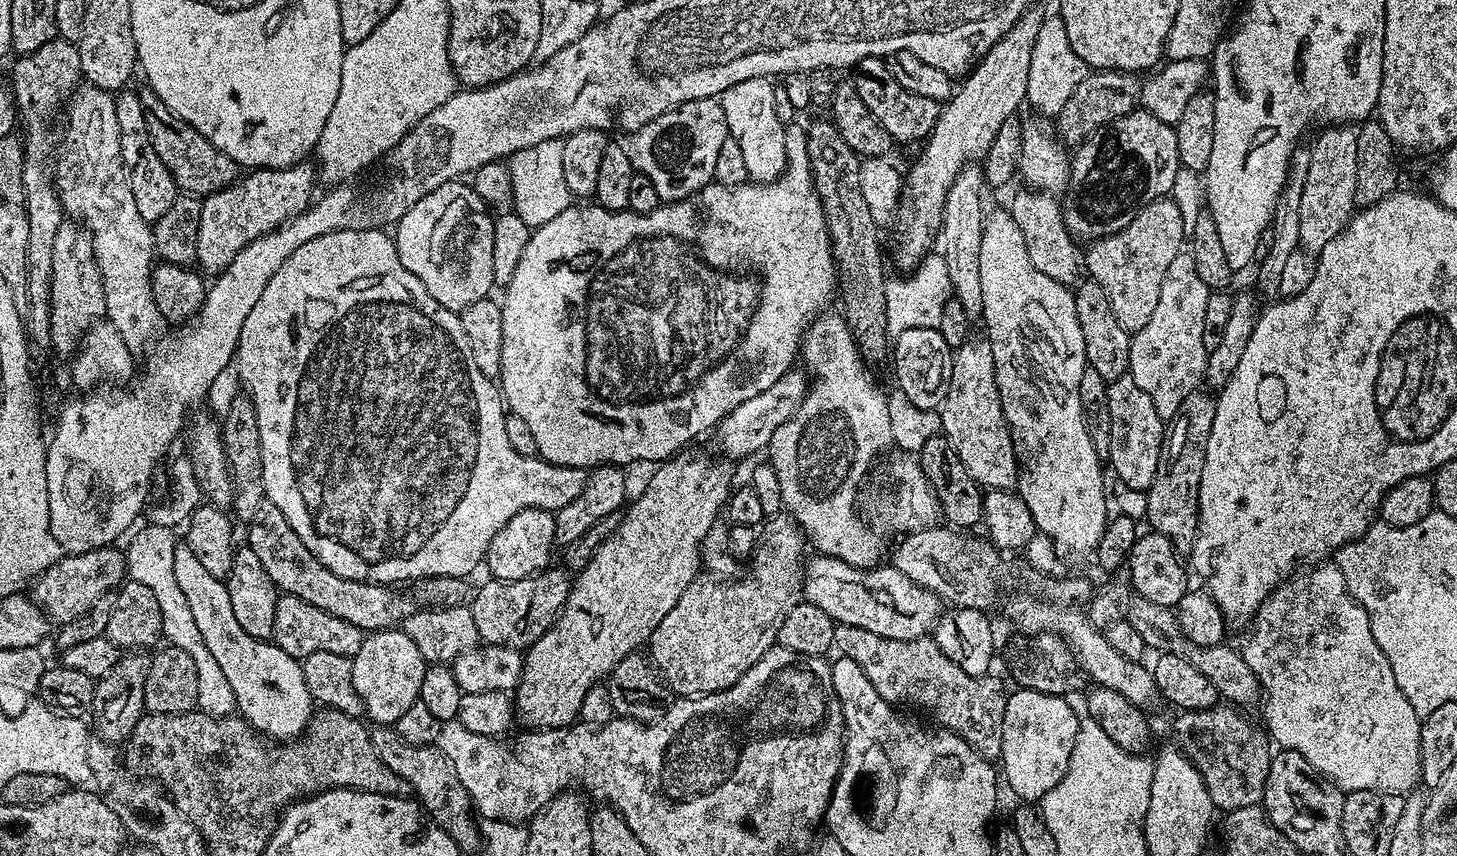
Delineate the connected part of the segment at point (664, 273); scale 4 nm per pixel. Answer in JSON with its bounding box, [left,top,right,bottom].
[498,140,838,470]

